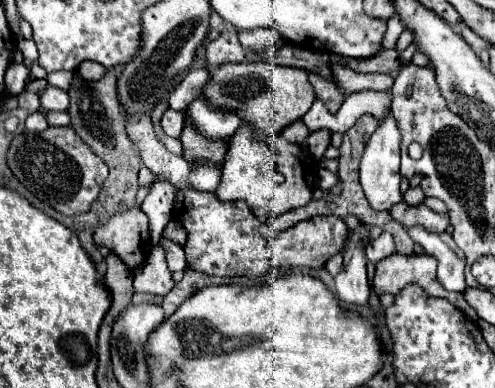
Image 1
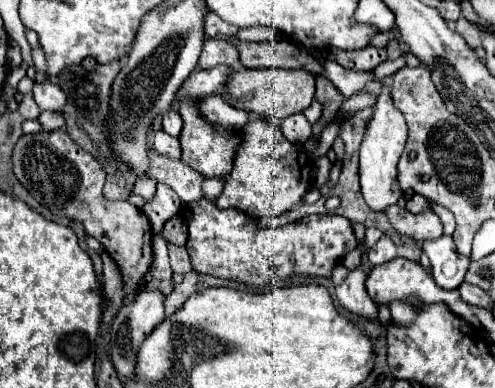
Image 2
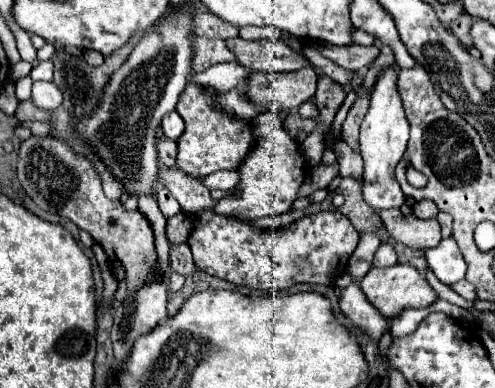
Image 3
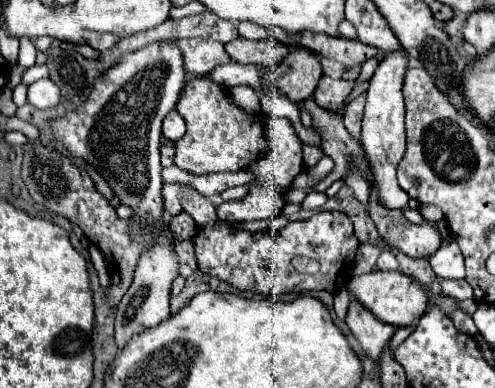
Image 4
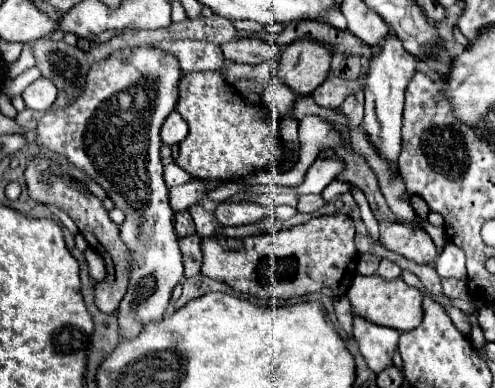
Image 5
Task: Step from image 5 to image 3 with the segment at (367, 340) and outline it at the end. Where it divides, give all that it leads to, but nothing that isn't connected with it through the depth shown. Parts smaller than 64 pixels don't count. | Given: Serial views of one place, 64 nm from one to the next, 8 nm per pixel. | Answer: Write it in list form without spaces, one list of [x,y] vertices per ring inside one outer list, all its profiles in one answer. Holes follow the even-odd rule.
[[[352,282],[348,288],[340,290],[340,308],[356,326],[366,330],[370,338],[380,340],[386,332],[386,318],[370,304],[358,282]]]

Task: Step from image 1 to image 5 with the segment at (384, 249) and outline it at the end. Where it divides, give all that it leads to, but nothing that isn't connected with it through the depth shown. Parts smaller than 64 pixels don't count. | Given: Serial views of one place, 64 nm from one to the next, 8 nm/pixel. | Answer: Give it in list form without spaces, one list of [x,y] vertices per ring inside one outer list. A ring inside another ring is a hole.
[[[382,258],[382,260],[380,260],[380,266],[378,266],[378,274],[380,274],[382,278],[386,278],[386,280],[392,280],[392,278],[398,278],[398,276],[400,276],[400,268],[398,268],[392,260]]]

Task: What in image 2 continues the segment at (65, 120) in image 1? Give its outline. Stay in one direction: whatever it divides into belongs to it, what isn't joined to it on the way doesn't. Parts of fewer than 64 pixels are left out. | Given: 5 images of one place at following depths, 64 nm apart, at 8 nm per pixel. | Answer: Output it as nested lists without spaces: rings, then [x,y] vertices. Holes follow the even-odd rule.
[[[42,112],[42,116],[38,118],[42,128],[48,132],[48,130],[58,130],[58,128],[64,128],[64,116],[60,116],[60,112]]]

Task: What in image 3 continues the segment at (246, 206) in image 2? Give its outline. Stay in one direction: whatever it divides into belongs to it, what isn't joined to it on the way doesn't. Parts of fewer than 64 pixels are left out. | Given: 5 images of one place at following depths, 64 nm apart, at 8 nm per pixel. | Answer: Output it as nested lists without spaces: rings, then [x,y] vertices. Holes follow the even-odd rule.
[[[262,112],[252,120],[252,132],[256,136],[256,144],[248,152],[248,156],[238,166],[240,180],[236,184],[236,192],[220,198],[214,206],[216,214],[236,216],[242,220],[256,220],[266,216],[284,214],[292,208],[292,202],[298,196],[298,190],[308,174],[308,162],[302,154],[298,142],[294,142],[286,130],[282,128],[280,116],[274,112]]]

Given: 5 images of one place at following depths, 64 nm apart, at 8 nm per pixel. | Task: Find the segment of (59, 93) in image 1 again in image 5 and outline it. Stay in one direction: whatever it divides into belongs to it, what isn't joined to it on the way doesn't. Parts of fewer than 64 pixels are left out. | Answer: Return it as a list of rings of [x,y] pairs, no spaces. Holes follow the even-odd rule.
[[[38,78],[22,92],[26,106],[32,110],[40,110],[40,112],[48,110],[54,104],[56,96],[58,96],[58,90],[52,84],[52,80],[48,80],[48,78]]]

